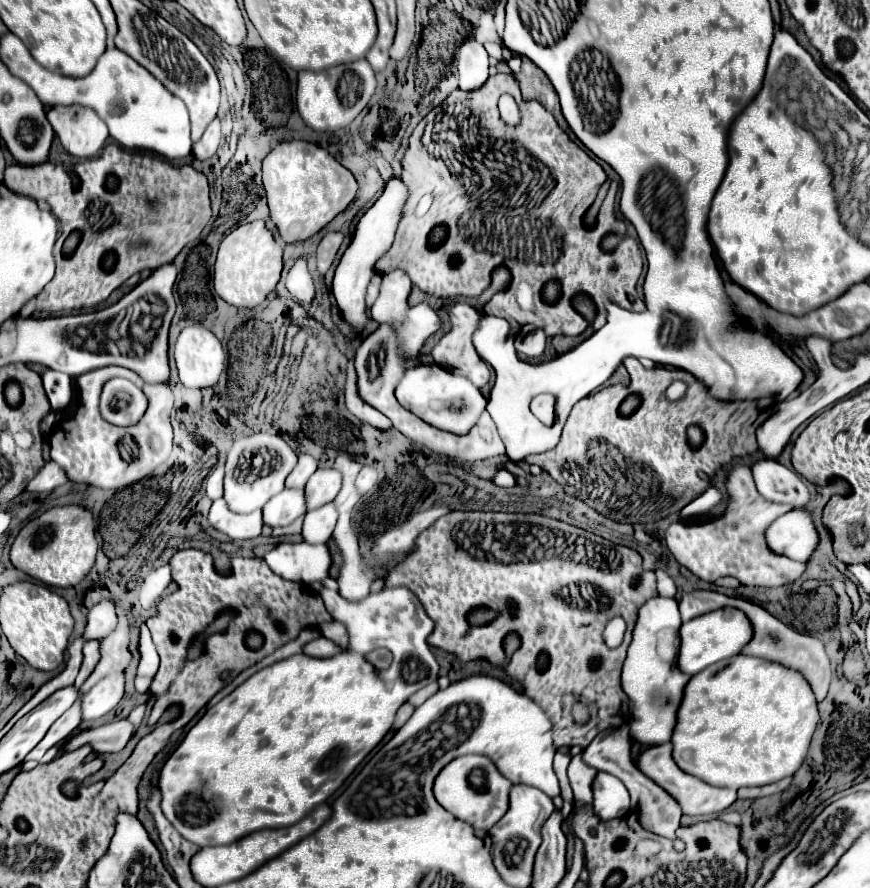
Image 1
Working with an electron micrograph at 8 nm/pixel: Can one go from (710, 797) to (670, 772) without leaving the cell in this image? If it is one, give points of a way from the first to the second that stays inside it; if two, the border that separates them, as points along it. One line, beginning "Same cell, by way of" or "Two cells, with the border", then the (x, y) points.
Same cell, by way of (690, 782)

